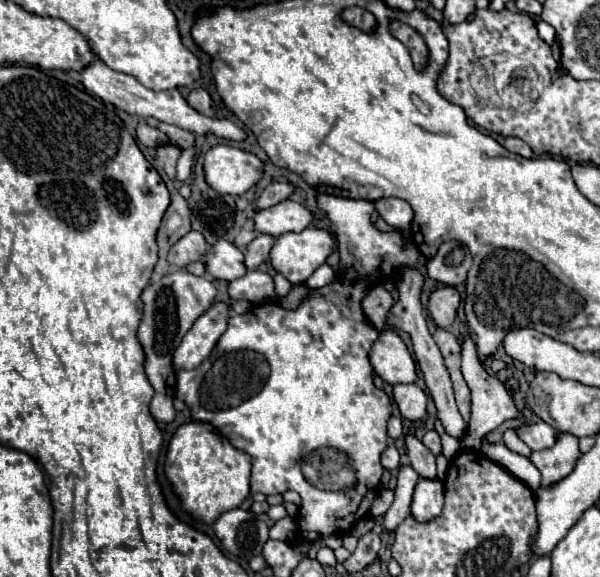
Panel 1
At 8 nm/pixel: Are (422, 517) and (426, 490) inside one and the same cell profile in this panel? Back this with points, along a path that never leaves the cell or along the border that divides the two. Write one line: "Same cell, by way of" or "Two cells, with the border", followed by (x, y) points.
Same cell, by way of (419, 504)

